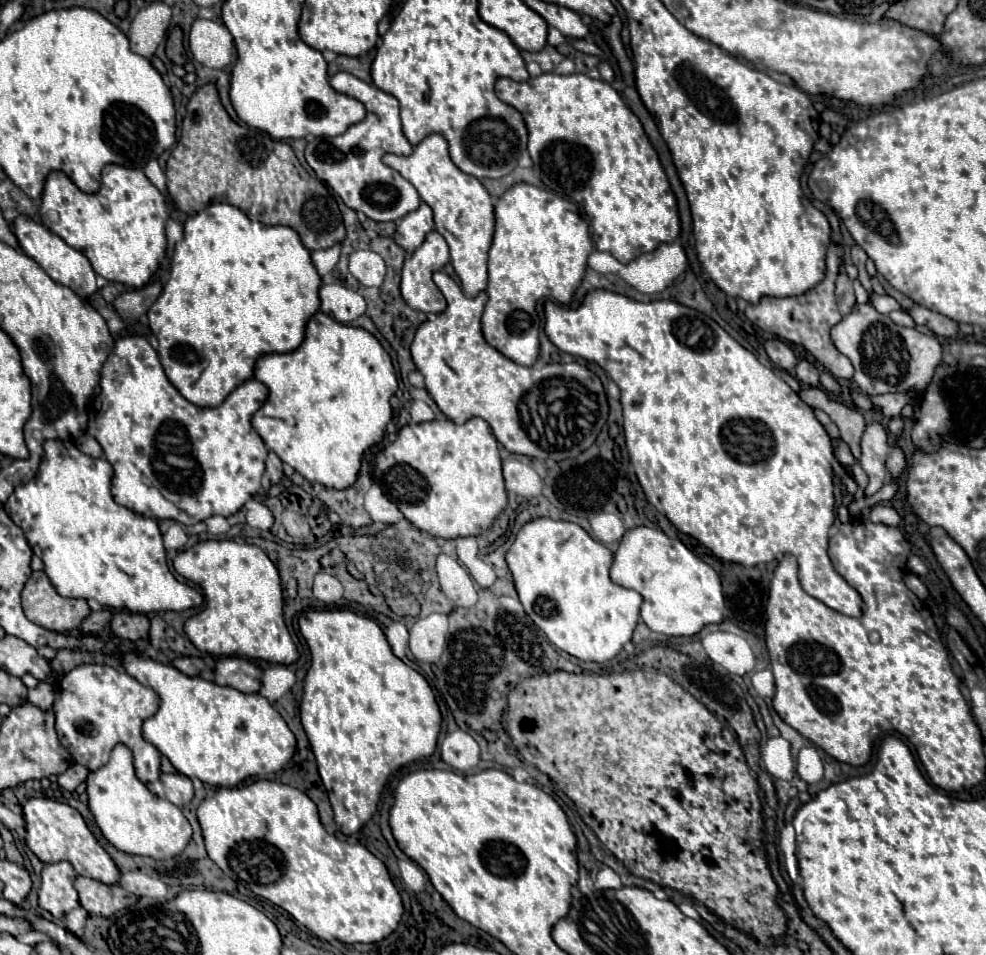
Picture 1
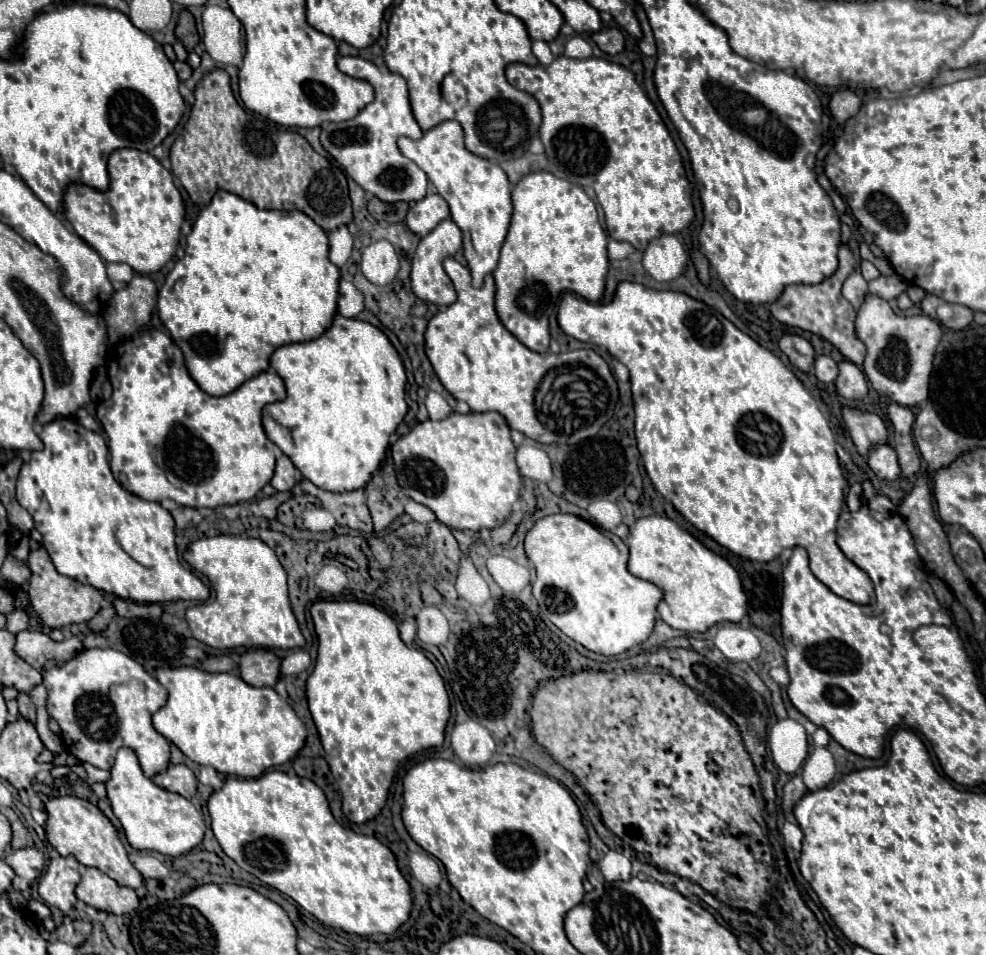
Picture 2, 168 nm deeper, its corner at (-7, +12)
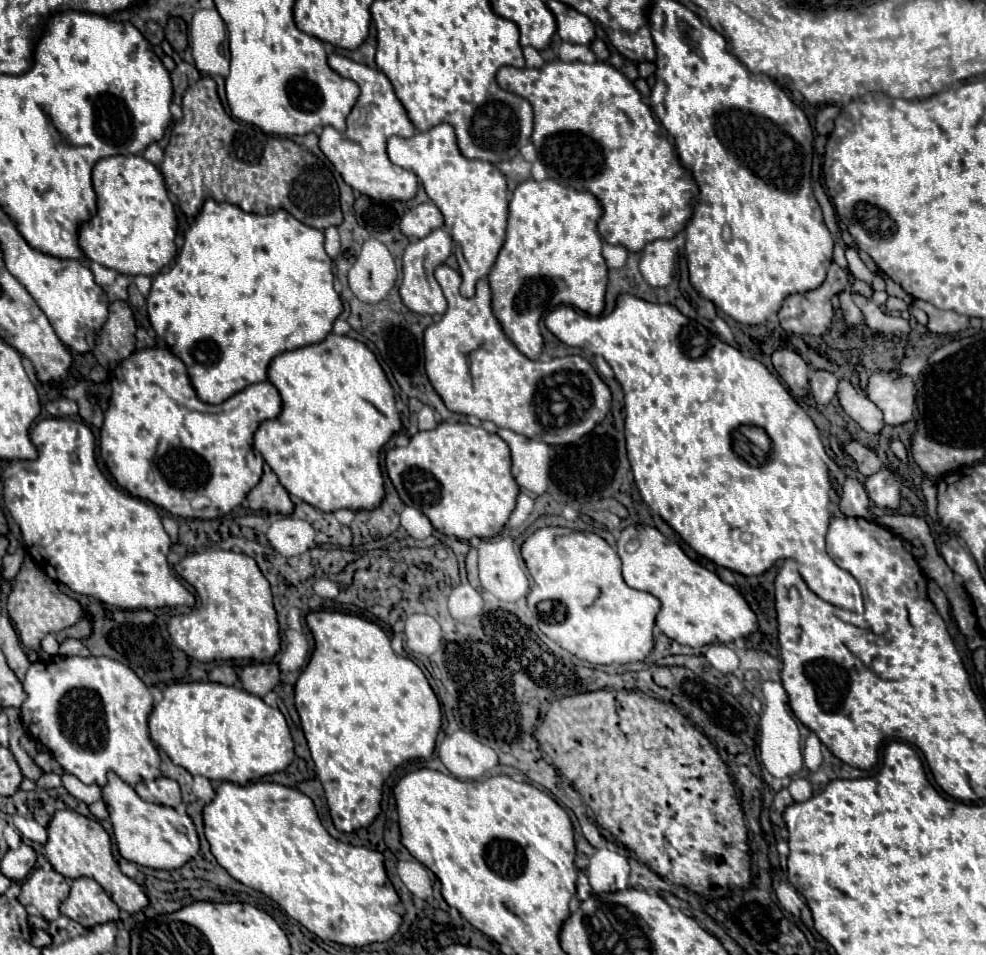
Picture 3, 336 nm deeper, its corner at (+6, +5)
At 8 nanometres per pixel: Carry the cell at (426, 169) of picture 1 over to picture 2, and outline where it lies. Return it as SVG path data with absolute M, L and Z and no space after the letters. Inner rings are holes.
M444 121L432 127L420 141L400 137L398 149L428 175L430 183L446 199L450 217L464 235L464 257L472 273L472 285L480 287L484 277L496 269L500 247L510 225L512 201L506 173L496 163L468 153L458 121Z

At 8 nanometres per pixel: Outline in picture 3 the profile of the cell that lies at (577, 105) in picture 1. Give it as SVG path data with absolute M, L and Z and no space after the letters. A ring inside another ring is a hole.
M553 60L541 68L503 66L497 72L497 82L503 90L509 90L531 102L535 112L531 142L535 144L539 160L545 164L549 178L563 186L585 190L597 196L603 206L599 234L605 242L639 252L647 242L673 238L687 226L693 216L695 196L699 192L697 182L681 164L671 140L655 122L651 108L641 100L635 84L627 80L617 68L605 62L585 64Z

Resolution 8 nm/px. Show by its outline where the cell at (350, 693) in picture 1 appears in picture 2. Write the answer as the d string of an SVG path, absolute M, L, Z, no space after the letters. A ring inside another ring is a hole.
M316 601L310 607L310 615L312 615L312 621L314 621L316 635L318 635L318 657L316 657L314 671L312 671L312 675L308 677L306 683L307 702L310 705L310 713L312 713L312 719L314 719L322 747L325 751L326 756L324 758L328 765L330 765L330 771L332 771L332 775L334 775L338 787L340 787L340 793L342 793L342 813L352 823L364 823L364 821L374 819L380 813L380 809L384 807L386 797L388 797L388 789L390 789L392 779L394 779L396 765L402 759L406 759L408 755L414 755L414 753L418 753L422 749L430 749L430 747L442 745L444 729L446 729L446 723L450 719L450 699L448 699L444 681L442 681L438 669L434 667L434 663L422 651L406 647L402 643L400 635L398 635L398 627L396 627L394 619L390 615L382 613L380 609L376 609L374 605L360 603L360 601Z

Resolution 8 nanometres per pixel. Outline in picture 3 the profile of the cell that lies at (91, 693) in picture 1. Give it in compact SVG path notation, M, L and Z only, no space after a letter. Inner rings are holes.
M59 656L49 662L33 662L25 674L23 690L27 694L21 704L21 720L29 736L49 748L53 758L65 768L65 772L77 776L83 784L105 786L105 776L115 772L127 784L135 786L139 780L155 780L159 772L159 754L149 736L147 720L153 710L153 696L141 678L125 664L111 658L81 658Z

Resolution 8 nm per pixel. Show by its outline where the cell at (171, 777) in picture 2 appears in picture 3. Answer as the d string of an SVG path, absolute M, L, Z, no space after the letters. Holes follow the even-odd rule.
M157 778L151 782L141 782L135 788L137 794L144 800L161 804L161 806L171 806L177 808L181 804L181 792L179 792L179 784L175 780L169 778Z

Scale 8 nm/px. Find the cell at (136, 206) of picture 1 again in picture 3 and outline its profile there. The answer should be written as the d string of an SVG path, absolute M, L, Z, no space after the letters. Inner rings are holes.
M139 154L101 158L93 166L93 188L97 192L97 214L79 230L79 246L91 262L103 264L127 276L137 276L137 274L155 276L161 268L165 268L175 258L177 252L175 208L167 196L167 188L161 172L151 162L147 162Z

